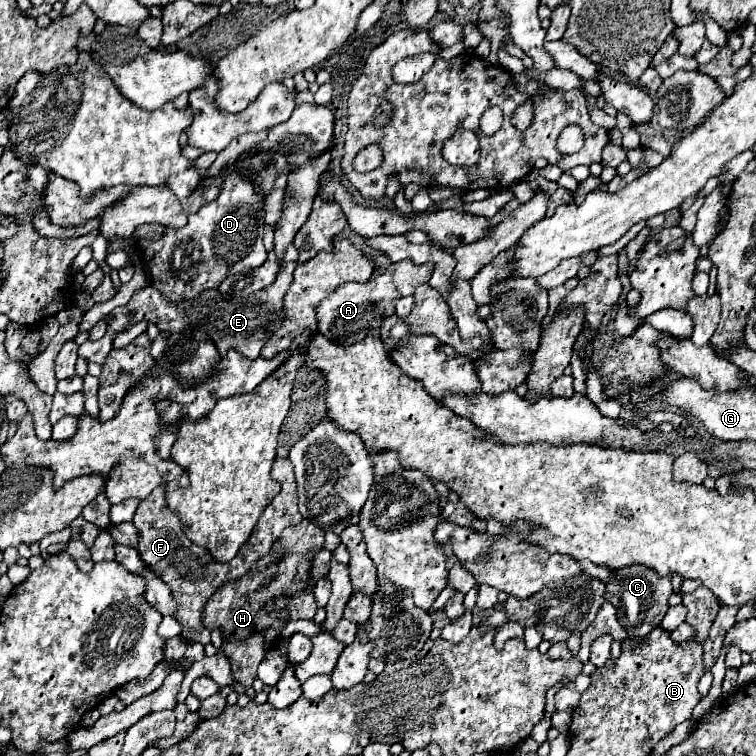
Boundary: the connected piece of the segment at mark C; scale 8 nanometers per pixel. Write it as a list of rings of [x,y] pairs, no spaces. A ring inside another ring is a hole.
[[[622,566],[612,570],[610,580],[606,582],[606,600],[616,608],[618,622],[622,622],[630,638],[644,638],[650,630],[658,628],[664,614],[668,612],[668,596],[672,594],[670,576],[658,576],[648,566]]]

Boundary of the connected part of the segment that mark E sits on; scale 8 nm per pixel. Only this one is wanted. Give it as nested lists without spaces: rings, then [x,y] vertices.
[[[286,262],[282,266],[282,270],[278,272],[278,278],[274,284],[270,284],[268,288],[264,290],[258,290],[250,296],[238,296],[238,294],[222,294],[218,290],[204,290],[202,294],[190,298],[190,300],[180,300],[180,302],[170,302],[164,294],[160,294],[154,286],[146,286],[142,290],[136,290],[130,298],[130,302],[126,304],[130,308],[132,314],[124,316],[124,314],[118,314],[118,308],[110,314],[112,320],[108,324],[108,330],[106,334],[98,340],[98,342],[92,342],[92,340],[86,340],[78,354],[84,356],[88,362],[96,362],[96,364],[102,364],[104,358],[108,356],[108,352],[112,350],[114,346],[114,338],[128,326],[140,322],[140,320],[148,320],[152,324],[158,326],[160,332],[182,332],[184,328],[200,328],[200,330],[206,330],[212,338],[214,338],[214,344],[218,346],[218,352],[220,356],[224,356],[230,348],[236,348],[240,354],[248,356],[248,358],[256,358],[260,356],[260,350],[264,348],[264,344],[268,342],[268,338],[278,330],[278,326],[282,324],[284,320],[284,308],[282,308],[282,300],[284,300],[284,294],[292,282],[292,274],[294,274],[294,268],[298,264],[296,262]]]

